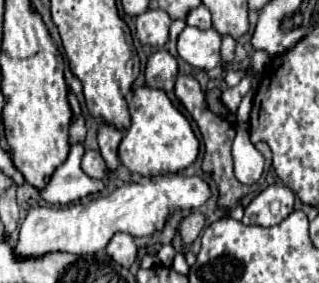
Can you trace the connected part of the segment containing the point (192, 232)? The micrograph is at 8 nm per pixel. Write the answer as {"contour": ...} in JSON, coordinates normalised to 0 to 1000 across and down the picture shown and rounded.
{"contour":[[[589,760],[561,799],[564,837],[577,866],[596,866],[608,845],[621,845],[633,816],[633,760]]]}

